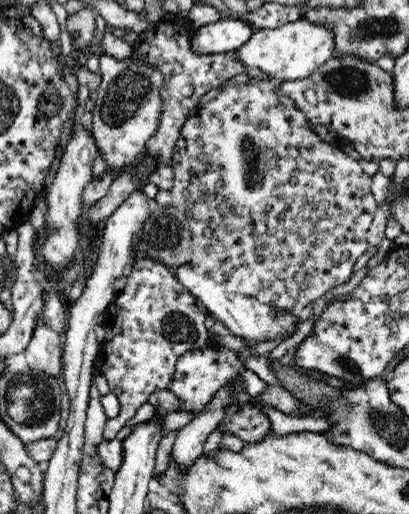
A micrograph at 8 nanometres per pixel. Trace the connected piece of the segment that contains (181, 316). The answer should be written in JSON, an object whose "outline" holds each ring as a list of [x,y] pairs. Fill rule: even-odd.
{"outline":[[[144,257],[133,260],[133,270],[126,278],[126,287],[118,293],[115,301],[108,305],[103,312],[104,322],[101,324],[107,331],[107,340],[101,345],[98,355],[97,372],[107,378],[109,389],[119,400],[121,409],[117,421],[108,422],[104,439],[116,439],[116,431],[123,425],[122,422],[132,418],[142,404],[148,402],[150,394],[156,390],[164,390],[170,384],[175,370],[175,364],[190,350],[200,350],[208,346],[210,331],[204,327],[208,312],[197,298],[175,278],[165,264],[160,261]]]}

